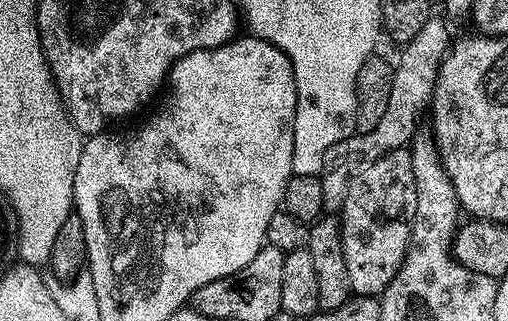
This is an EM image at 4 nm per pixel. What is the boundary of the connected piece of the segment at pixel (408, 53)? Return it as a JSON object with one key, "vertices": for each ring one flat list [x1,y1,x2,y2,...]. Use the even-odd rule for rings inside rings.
{"vertices":[[431,17,419,29,419,33,407,44,400,48,401,56,393,67,391,81,391,97,387,101,387,109,383,117,379,117,379,125,375,129,360,133,346,134,340,139,339,145,331,145,323,156,320,181,323,185,323,205,329,213,340,213,347,201,347,189,357,172,370,167,379,157,392,151,408,148,413,142,413,136,418,132,417,118,421,110,426,110,427,104,433,98,433,86,437,80,437,72,441,69,441,60,451,46,449,31,445,23,437,17]]}

